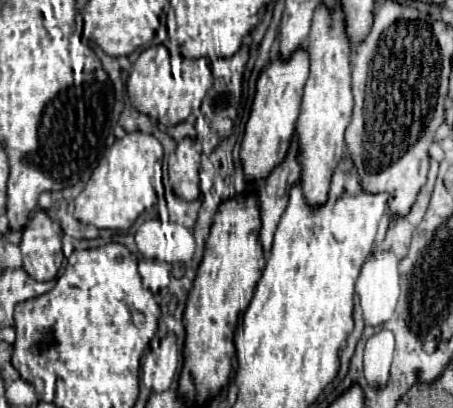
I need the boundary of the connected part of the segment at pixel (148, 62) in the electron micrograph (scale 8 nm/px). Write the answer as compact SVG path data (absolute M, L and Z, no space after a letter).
M162 44L160 46L150 46L150 48L146 48L138 56L138 60L132 66L132 72L130 72L130 78L126 82L126 88L128 88L130 104L136 110L148 114L150 118L156 118L164 126L174 126L174 124L184 122L188 118L188 116L176 116L176 114L180 114L180 112L172 110L176 106L164 106L168 96L170 96L170 92L174 90L174 78L170 74L170 56L168 56L168 50Z

